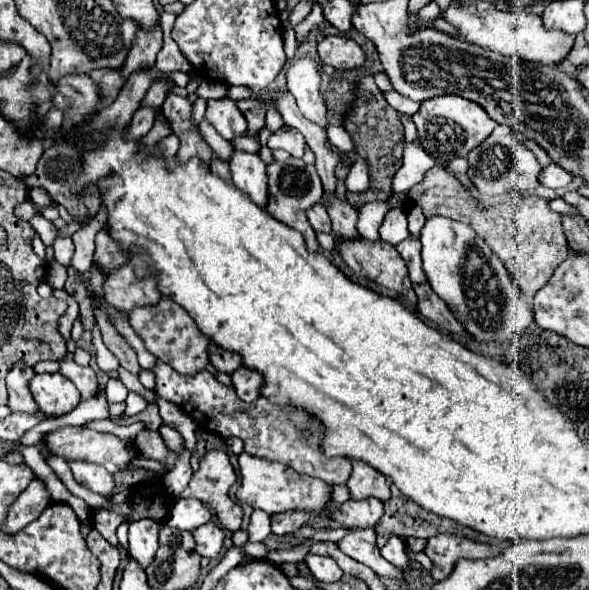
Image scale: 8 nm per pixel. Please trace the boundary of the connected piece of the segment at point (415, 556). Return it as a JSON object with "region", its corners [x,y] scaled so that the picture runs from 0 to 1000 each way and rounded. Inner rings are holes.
{"region":[[[686,917],[686,924],[688,924],[688,936],[689,941],[701,949],[706,949],[708,953],[711,953],[725,968],[732,968],[735,963],[735,954],[733,951],[727,946],[727,942],[723,942],[723,939],[720,936],[711,936],[711,937],[705,937],[699,936],[699,932],[696,932],[696,929],[691,925],[689,919]]]}

